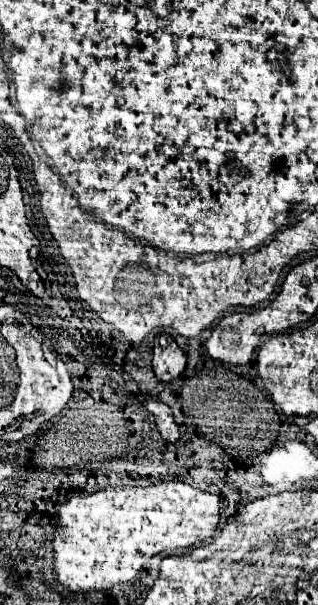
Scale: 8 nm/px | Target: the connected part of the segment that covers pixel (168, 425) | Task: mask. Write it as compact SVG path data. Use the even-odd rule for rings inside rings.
M150 399L150 401L146 401L146 409L154 415L156 427L158 427L158 431L160 431L162 439L174 443L174 441L180 437L180 431L178 431L178 425L174 423L174 417L172 417L170 407L168 407L166 403L162 403L162 401Z

